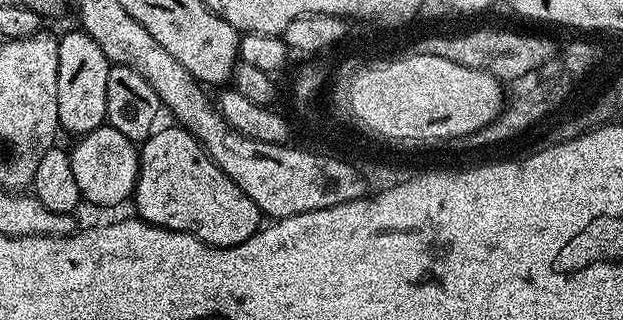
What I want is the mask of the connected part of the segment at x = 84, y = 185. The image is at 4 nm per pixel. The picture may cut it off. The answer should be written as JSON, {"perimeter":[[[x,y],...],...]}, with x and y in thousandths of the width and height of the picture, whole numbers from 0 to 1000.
{"perimeter":[[[173,388],[162,394],[157,406],[149,406],[144,419],[128,422],[124,444],[111,469],[114,525],[120,525],[120,563],[127,572],[127,600],[138,634],[149,644],[194,644],[201,628],[215,616],[220,588],[220,541],[223,538],[222,459],[204,425],[197,425],[183,394]]]}

